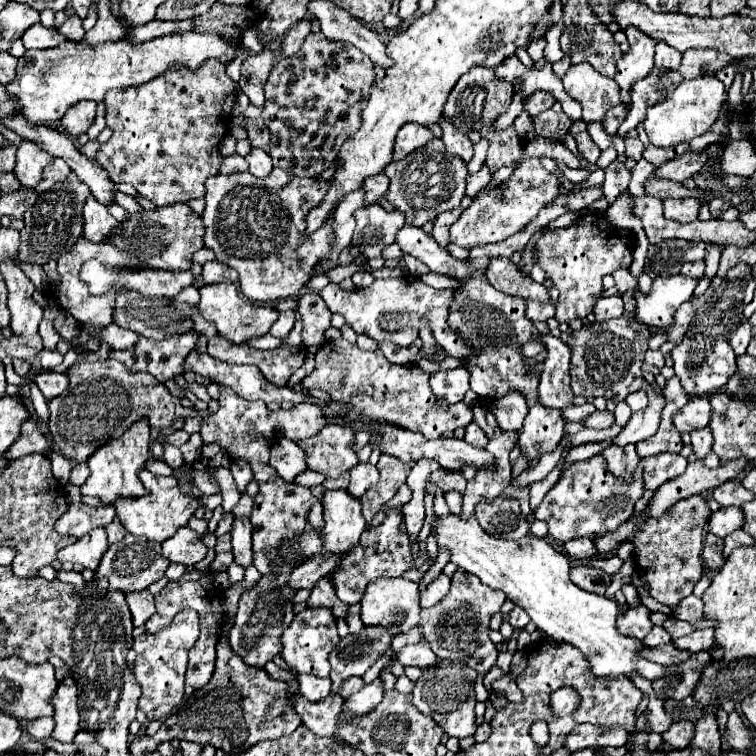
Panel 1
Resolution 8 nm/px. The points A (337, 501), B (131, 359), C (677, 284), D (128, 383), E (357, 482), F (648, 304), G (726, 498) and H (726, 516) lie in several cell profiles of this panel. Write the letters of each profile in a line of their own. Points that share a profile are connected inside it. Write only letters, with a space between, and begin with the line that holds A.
A
B
C F
D
E
G
H

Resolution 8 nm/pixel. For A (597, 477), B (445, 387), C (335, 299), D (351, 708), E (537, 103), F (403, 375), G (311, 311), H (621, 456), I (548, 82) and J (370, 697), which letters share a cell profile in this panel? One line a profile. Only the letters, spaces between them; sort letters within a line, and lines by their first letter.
A
B
C
D J
E
F
G
H
I

